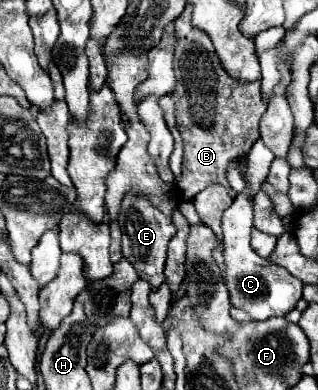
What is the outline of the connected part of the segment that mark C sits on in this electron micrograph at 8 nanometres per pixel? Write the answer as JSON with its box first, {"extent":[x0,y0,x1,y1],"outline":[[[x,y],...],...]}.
{"extent":[222,159,302,321],"outline":[[[240,159],[240,175],[246,183],[246,189],[238,193],[232,205],[222,215],[222,233],[224,233],[224,263],[226,263],[226,277],[228,277],[228,293],[230,303],[240,307],[252,315],[252,319],[262,321],[270,317],[282,317],[296,307],[296,301],[302,297],[302,281],[292,277],[280,265],[274,265],[270,259],[256,255],[250,247],[250,231],[254,227],[252,219],[252,199],[250,199],[250,181],[246,173],[246,159]]]}

